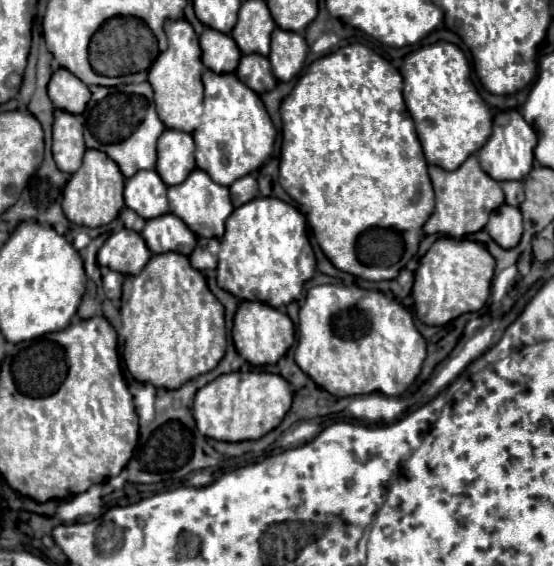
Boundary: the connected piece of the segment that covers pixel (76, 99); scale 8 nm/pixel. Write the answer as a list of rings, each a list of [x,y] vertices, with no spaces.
[[[59,68],[49,82],[49,98],[55,104],[55,108],[71,114],[81,114],[91,98],[91,92],[69,70]]]

